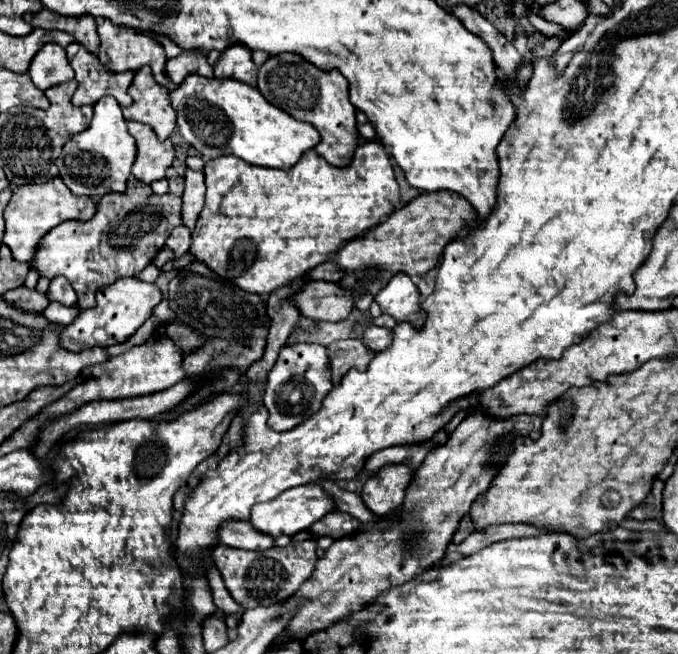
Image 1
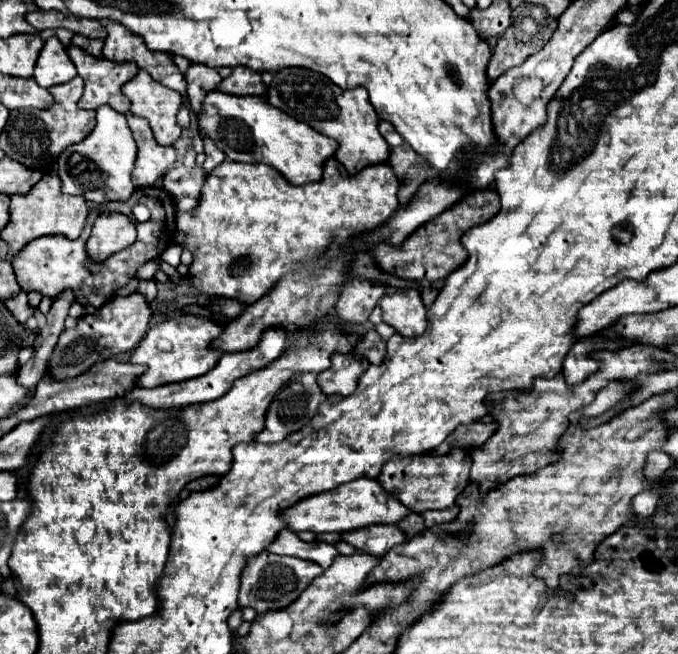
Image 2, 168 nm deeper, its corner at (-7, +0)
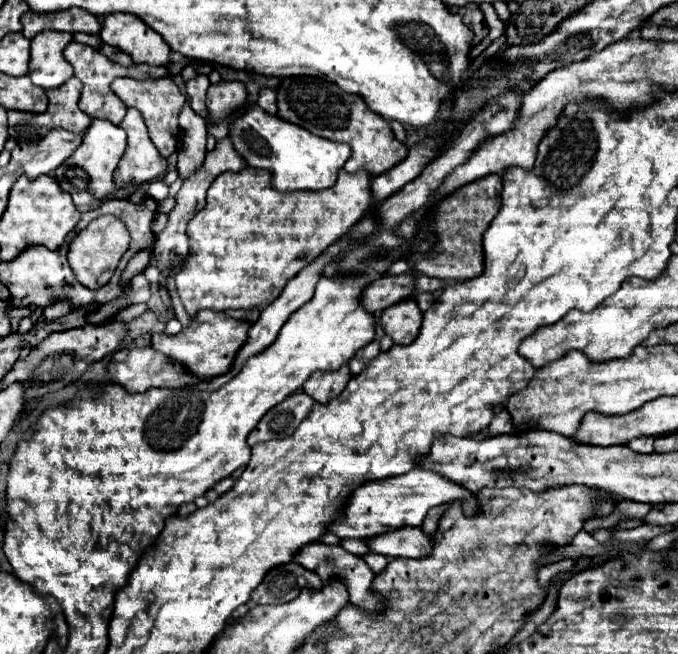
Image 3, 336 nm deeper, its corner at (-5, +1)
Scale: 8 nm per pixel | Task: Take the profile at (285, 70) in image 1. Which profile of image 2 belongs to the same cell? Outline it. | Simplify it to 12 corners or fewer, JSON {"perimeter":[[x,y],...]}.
{"perimeter":[[291,67],[267,101],[339,143],[351,175],[391,149],[367,91]]}

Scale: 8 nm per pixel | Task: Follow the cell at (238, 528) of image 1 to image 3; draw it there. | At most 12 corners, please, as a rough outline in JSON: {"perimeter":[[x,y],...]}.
{"perimeter":[[305,544],[293,562],[321,580],[341,576],[349,602],[373,608],[375,572],[341,546]]}

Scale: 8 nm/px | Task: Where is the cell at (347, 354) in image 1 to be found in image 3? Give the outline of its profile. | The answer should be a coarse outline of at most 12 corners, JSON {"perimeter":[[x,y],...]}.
{"perimeter":[[351,370],[313,372],[303,390],[315,402],[337,398]]}

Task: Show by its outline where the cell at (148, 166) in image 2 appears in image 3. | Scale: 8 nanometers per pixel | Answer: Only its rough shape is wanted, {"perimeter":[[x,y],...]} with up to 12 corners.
{"perimeter":[[129,108],[119,126],[127,152],[117,184],[163,176],[167,160],[149,140],[141,112]]}

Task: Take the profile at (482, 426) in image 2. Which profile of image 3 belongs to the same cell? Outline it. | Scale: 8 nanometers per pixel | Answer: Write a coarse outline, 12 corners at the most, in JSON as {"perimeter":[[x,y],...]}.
{"perimeter":[[505,410],[483,430],[485,438],[515,432]]}

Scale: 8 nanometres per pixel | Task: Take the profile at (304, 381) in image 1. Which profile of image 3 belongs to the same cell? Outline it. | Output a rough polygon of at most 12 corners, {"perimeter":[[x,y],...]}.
{"perimeter":[[303,390],[261,418],[249,446],[293,434],[313,404]]}

